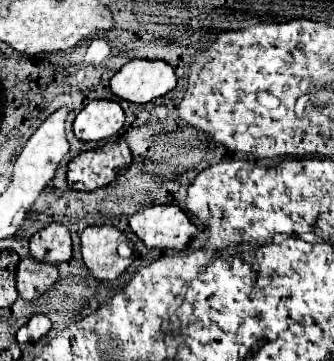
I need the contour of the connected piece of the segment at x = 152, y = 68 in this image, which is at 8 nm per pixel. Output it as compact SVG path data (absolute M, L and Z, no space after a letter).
M130 60L110 80L112 92L128 102L146 104L174 90L174 68L164 60Z

